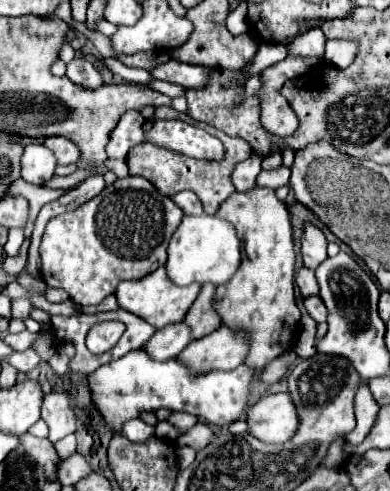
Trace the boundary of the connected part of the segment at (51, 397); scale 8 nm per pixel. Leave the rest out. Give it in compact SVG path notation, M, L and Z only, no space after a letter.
M51 391L43 399L41 419L49 425L49 441L57 443L77 429L77 415L71 397L65 391Z

